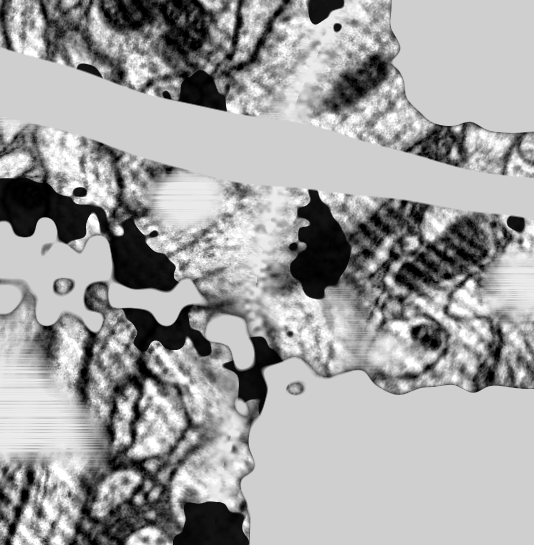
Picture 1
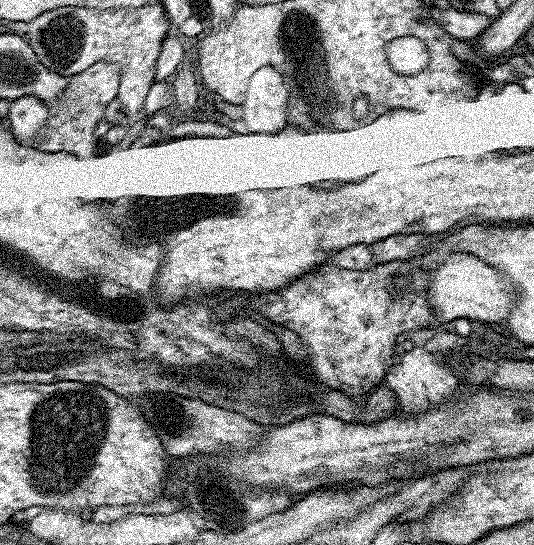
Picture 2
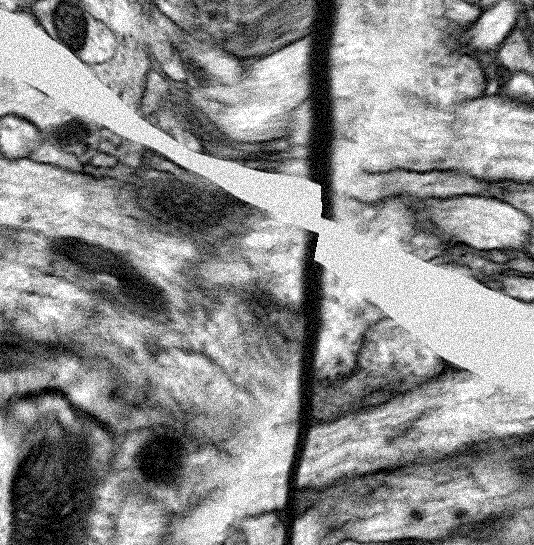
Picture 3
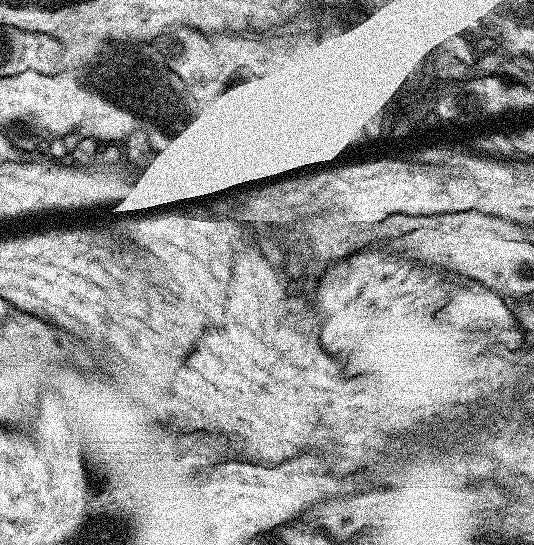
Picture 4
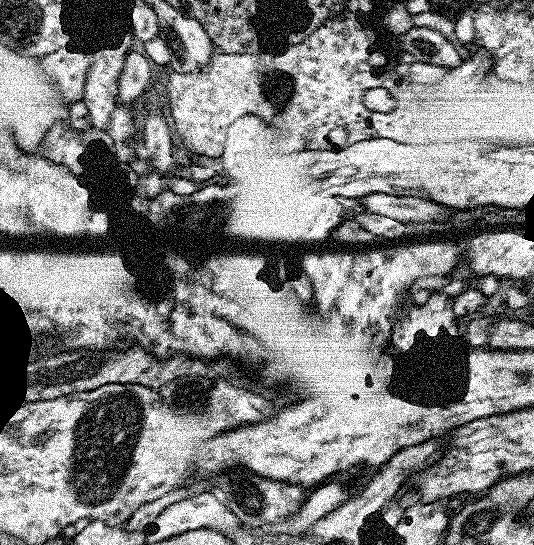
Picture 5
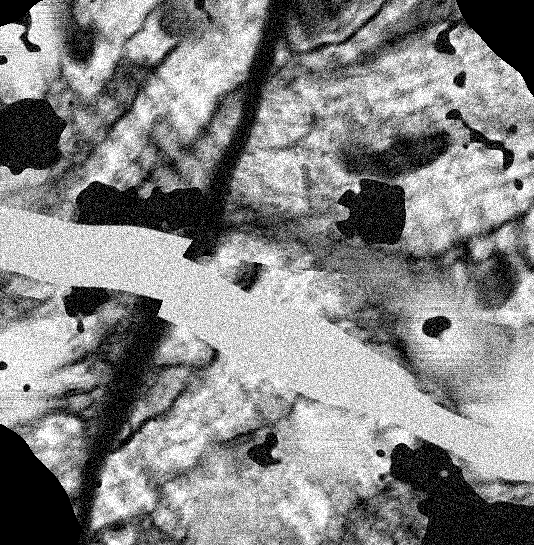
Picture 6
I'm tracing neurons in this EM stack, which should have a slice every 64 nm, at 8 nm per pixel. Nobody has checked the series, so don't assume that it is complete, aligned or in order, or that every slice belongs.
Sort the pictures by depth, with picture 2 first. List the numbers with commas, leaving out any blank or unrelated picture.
2, 5, 3, 6, 1, 4

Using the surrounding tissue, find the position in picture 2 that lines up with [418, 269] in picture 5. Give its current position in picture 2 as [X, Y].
[396, 327]

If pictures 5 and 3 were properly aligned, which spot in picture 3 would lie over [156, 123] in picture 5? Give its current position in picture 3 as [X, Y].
[182, 125]

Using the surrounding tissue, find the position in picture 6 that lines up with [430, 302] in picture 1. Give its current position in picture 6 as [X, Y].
[362, 417]

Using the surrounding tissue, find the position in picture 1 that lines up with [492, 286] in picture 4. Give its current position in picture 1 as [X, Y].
[185, 453]

